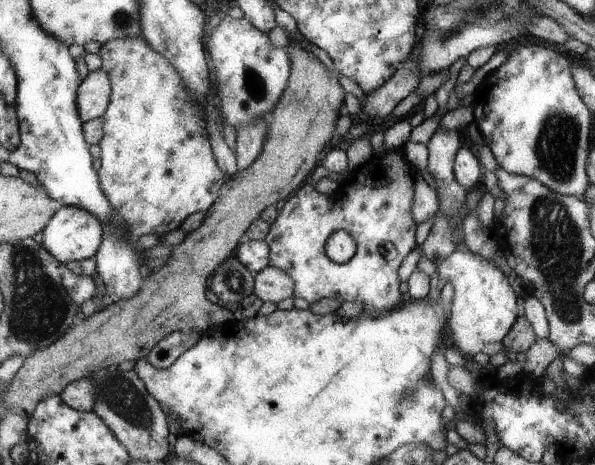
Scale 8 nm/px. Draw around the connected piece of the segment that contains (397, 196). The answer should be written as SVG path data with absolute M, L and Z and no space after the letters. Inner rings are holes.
M383 145L381 152L372 152L364 164L349 173L335 193L322 194L309 182L299 188L286 204L279 206L278 218L271 223L264 241L270 245L270 266L283 269L295 281L296 298L304 298L310 305L322 298L356 302L366 314L388 312L404 306L402 294L398 290L400 264L406 260L404 256L410 255L410 250L418 245L414 240L416 222L410 214L415 193L414 180L410 176L410 164L400 152L404 152L402 147L390 149ZM338 230L345 230L356 242L355 255L345 263L334 262L326 256L326 241Z

